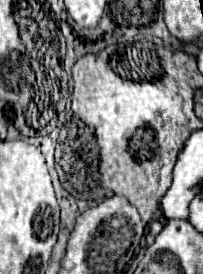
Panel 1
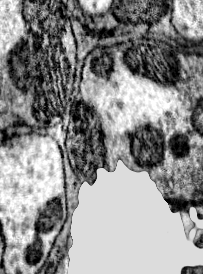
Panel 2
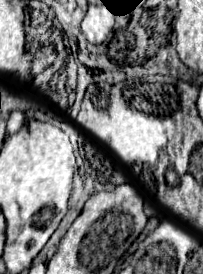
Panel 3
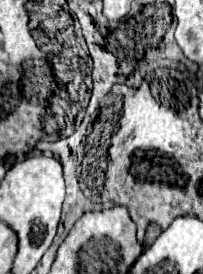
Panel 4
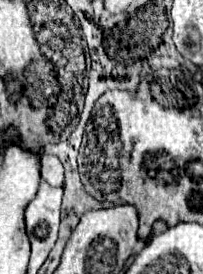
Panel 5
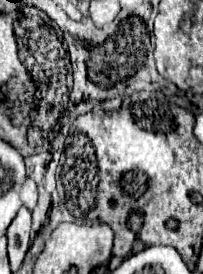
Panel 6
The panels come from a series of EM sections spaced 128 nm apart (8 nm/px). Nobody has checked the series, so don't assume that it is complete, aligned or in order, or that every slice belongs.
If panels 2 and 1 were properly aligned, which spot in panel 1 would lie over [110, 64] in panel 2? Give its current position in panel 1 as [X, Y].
[101, 74]

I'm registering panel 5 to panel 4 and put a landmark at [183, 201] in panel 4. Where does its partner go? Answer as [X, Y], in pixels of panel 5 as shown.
[189, 207]

